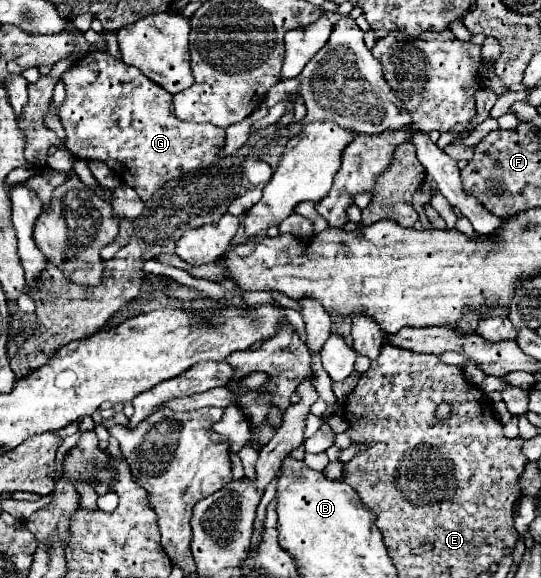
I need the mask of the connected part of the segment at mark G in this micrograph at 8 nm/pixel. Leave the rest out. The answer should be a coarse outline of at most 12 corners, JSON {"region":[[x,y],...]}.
{"region":[[108,53],[62,75],[60,121],[148,201],[226,131]]}

